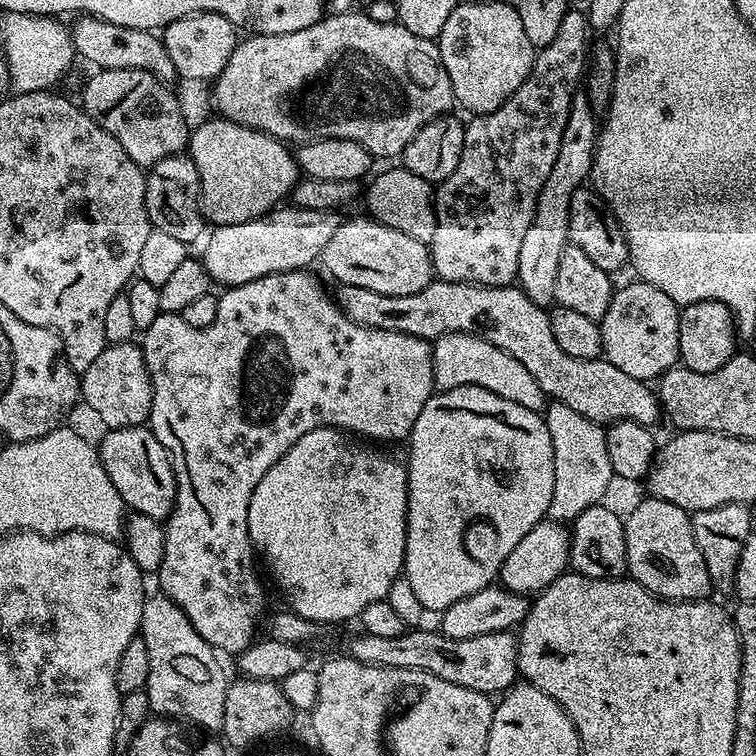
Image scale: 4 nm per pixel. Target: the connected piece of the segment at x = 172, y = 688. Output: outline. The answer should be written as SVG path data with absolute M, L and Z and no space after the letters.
M149 595L144 601L138 633L139 639L146 642L146 651L150 654L150 678L146 691L152 712L160 718L171 718L185 725L197 724L208 732L219 733L224 726L230 683L230 677L220 665L221 657L205 642L202 634L194 630L190 618L186 618L170 597L155 595Z

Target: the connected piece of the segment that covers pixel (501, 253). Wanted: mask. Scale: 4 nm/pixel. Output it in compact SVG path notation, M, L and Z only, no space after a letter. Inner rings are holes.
M583 11L564 13L554 42L539 49L530 74L518 90L498 110L481 116L473 115L464 130L464 145L454 174L441 180L434 192L436 205L436 229L430 245L432 271L441 280L459 284L480 284L483 288L506 288L516 280L518 254L530 222L534 218L534 206L554 158L558 158L558 146L562 146L562 130L566 130L566 118L570 114L572 97L577 95L576 83L581 83L590 60L590 29L588 17Z

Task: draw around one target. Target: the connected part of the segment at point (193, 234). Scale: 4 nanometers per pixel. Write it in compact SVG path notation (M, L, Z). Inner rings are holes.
M181 154L162 158L162 162L151 165L147 169L144 185L146 186L144 201L149 225L178 238L178 242L189 246L195 245L195 240L199 241L205 231L206 221L200 206L198 170L194 166L191 155ZM200 231L202 231L201 236Z

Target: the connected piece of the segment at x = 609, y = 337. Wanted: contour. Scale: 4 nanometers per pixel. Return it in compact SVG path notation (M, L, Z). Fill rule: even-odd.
M643 282L617 287L606 314L598 321L604 347L603 359L609 360L622 374L645 382L655 381L666 370L677 367L679 318L681 309L662 290Z

